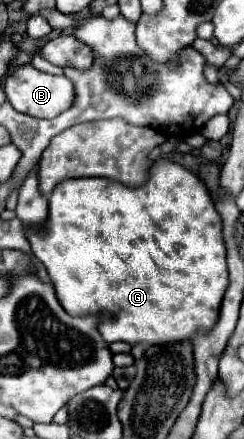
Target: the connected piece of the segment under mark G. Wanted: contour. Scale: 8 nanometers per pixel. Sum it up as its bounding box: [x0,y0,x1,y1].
[24,158,228,344]

